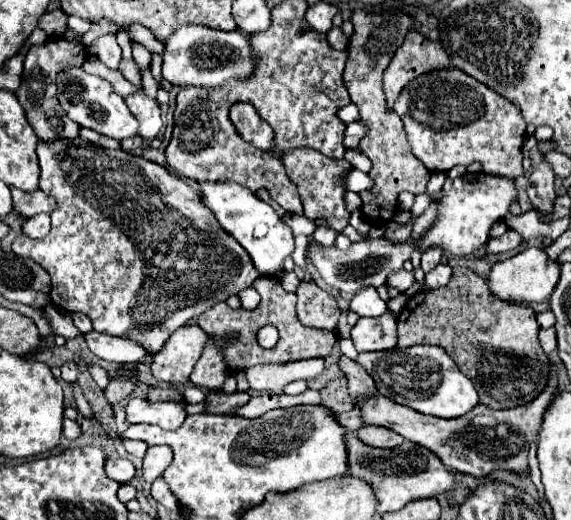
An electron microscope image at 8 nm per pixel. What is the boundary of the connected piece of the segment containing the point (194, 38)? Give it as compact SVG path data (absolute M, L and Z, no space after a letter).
M201 25L179 27L165 43L163 79L179 87L221 87L227 81L251 79L255 73L255 55L249 45L249 35L241 31L217 31Z

